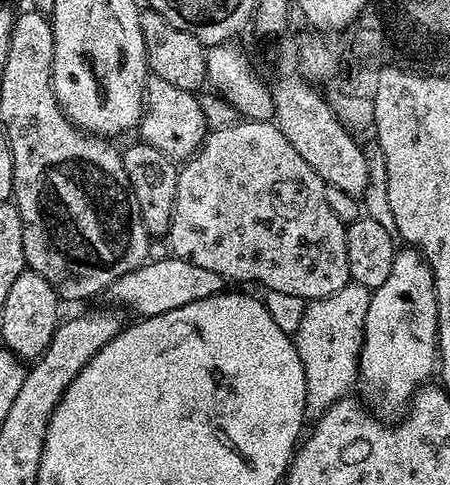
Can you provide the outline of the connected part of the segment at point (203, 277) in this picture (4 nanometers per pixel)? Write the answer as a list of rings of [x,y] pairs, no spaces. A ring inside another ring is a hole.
[[[173,256],[165,257],[158,258],[155,262],[147,260],[112,283],[108,297],[115,302],[113,305],[127,306],[138,318],[151,318],[172,312],[172,308],[184,308],[184,304],[192,304],[192,300],[216,296],[227,289],[227,279],[211,272],[209,268],[199,268],[196,264],[188,264],[188,260]]]

